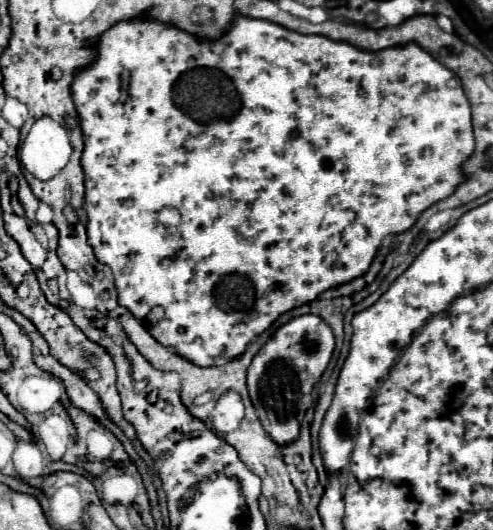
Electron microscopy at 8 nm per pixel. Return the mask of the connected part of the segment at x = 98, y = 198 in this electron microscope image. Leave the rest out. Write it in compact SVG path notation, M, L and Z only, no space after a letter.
M239 16L217 40L201 40L191 32L183 32L183 28L167 28L159 20L123 20L123 24L115 24L115 28L103 32L95 48L99 48L99 60L91 68L83 68L71 84L85 142L81 166L85 172L85 210L89 216L87 242L97 260L111 268L119 304L137 320L147 318L151 308L161 306L165 318L149 326L151 336L159 344L175 348L185 360L205 368L213 366L217 358L233 360L241 356L281 314L313 302L329 288L365 276L381 240L407 232L423 210L451 196L463 182L463 164L475 152L471 104L458 77L415 42L369 52L327 36L301 34L269 20Z

